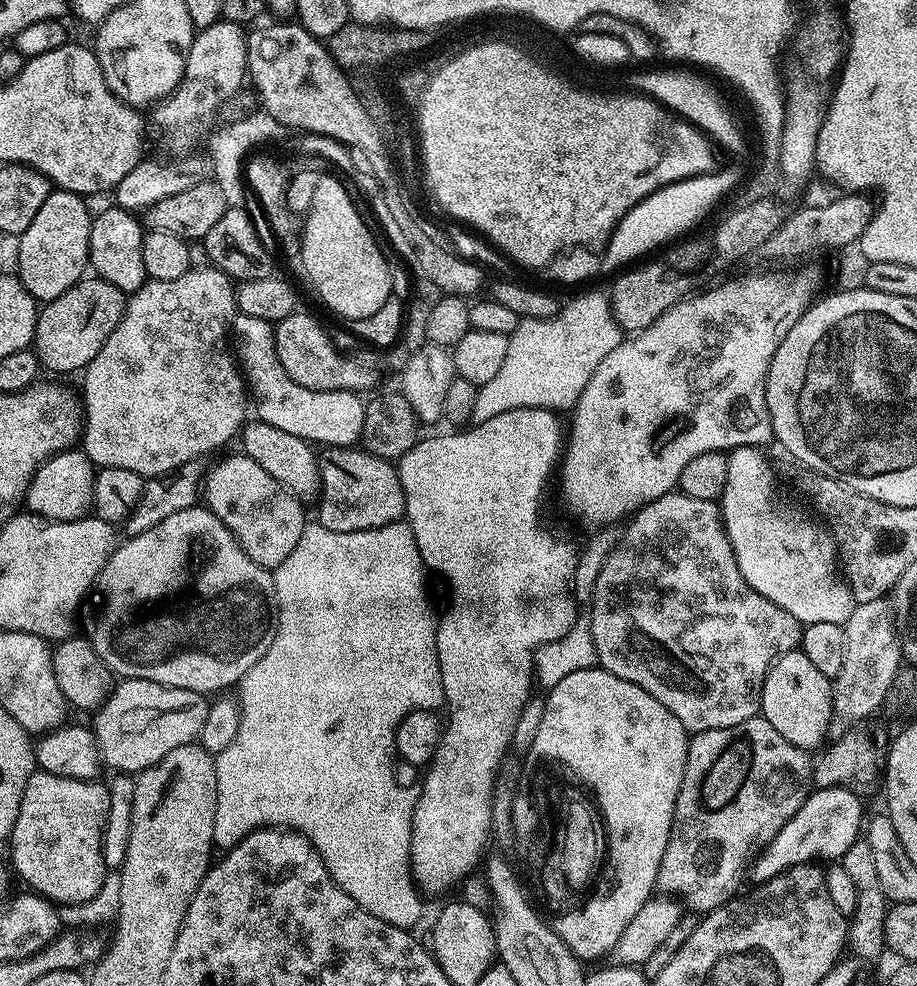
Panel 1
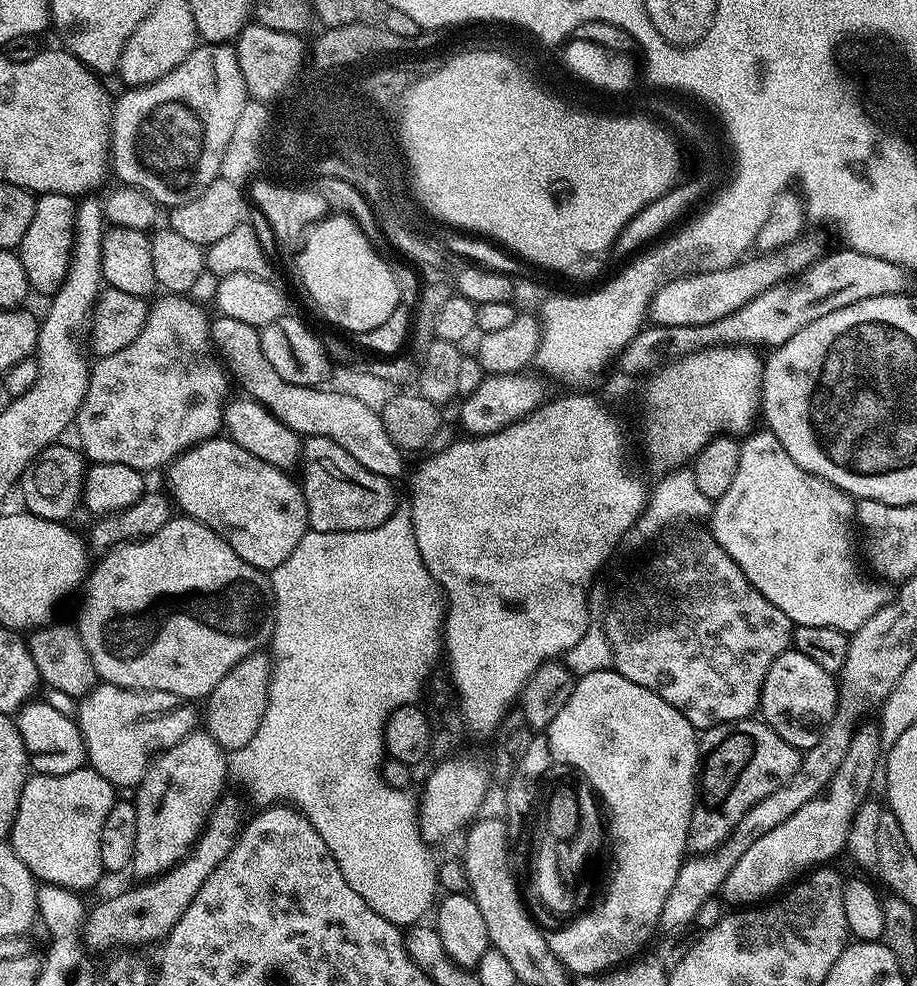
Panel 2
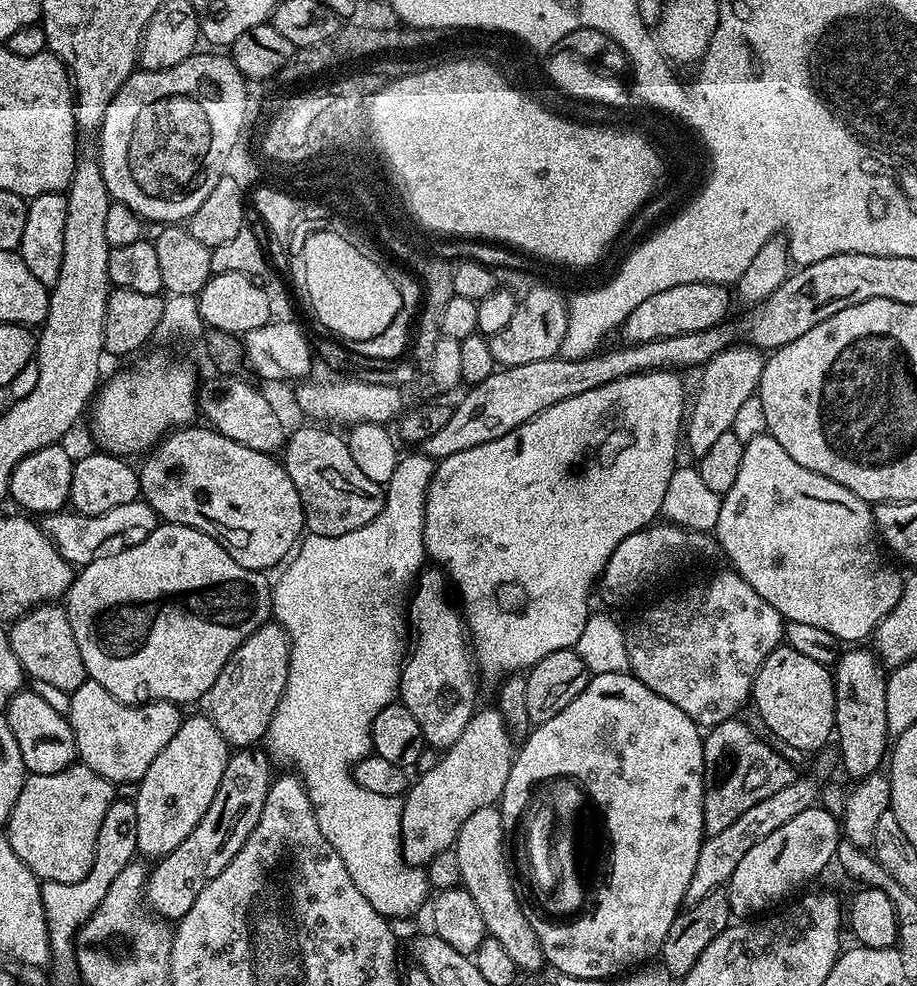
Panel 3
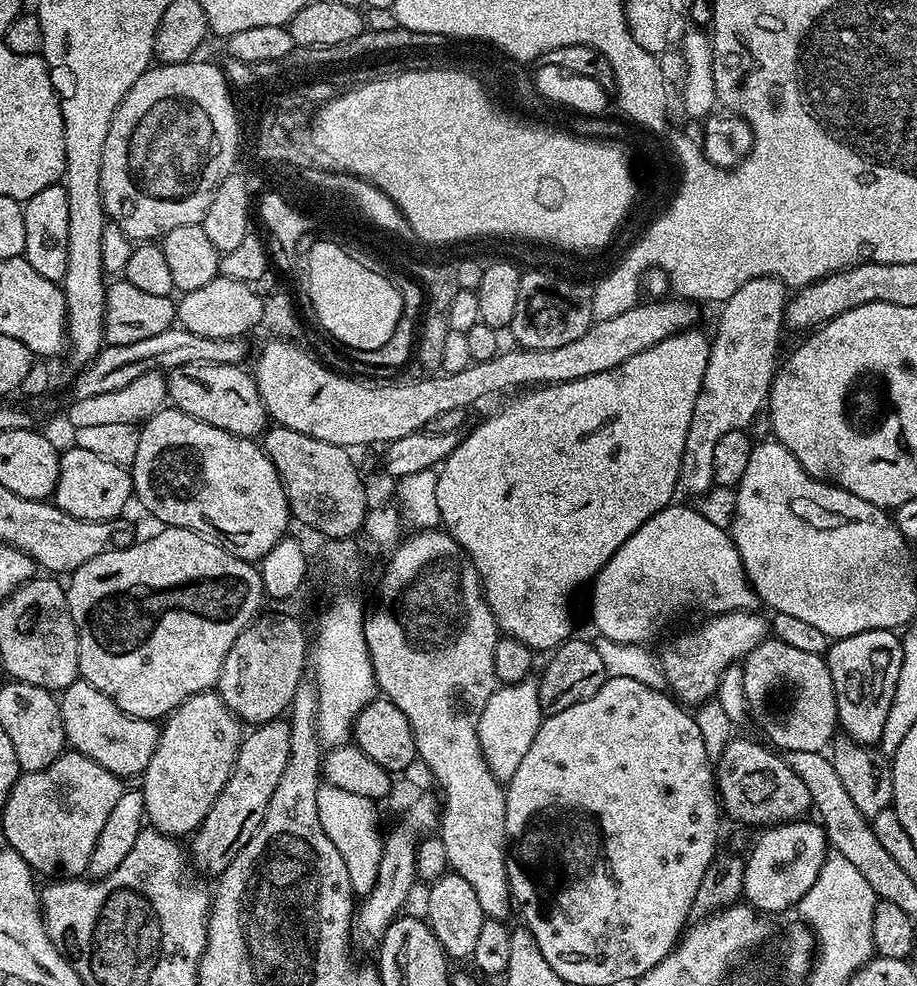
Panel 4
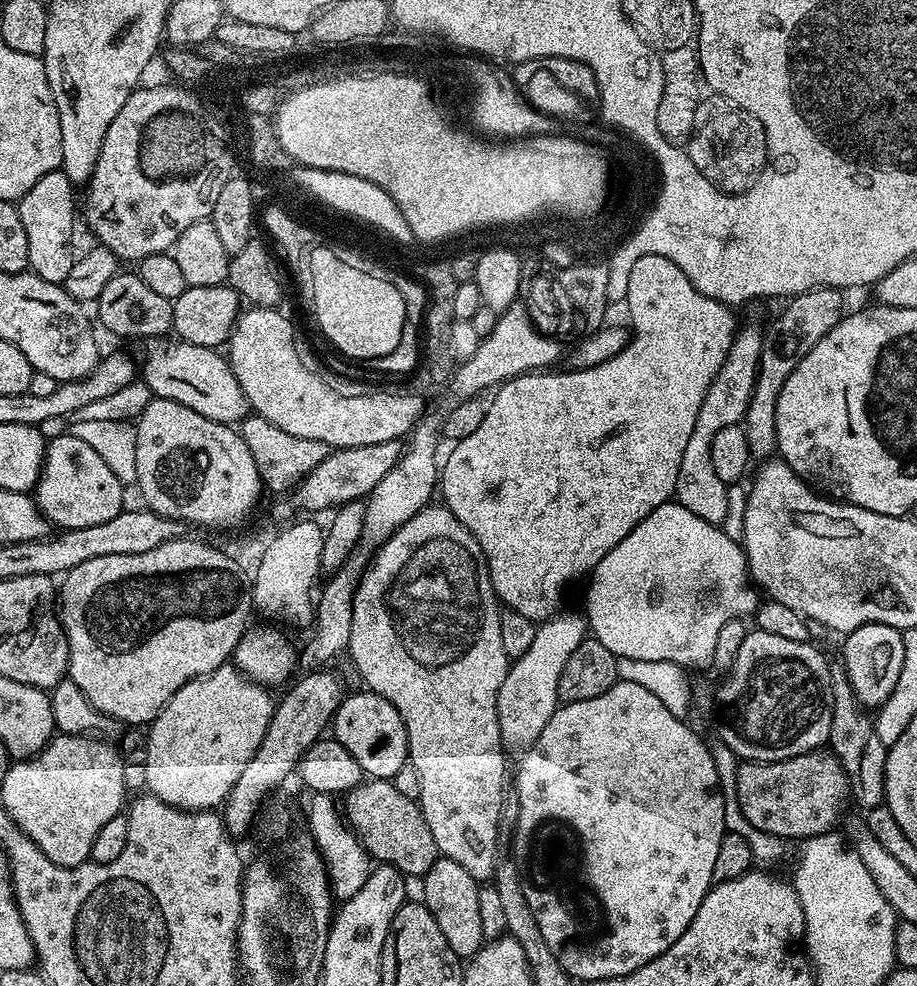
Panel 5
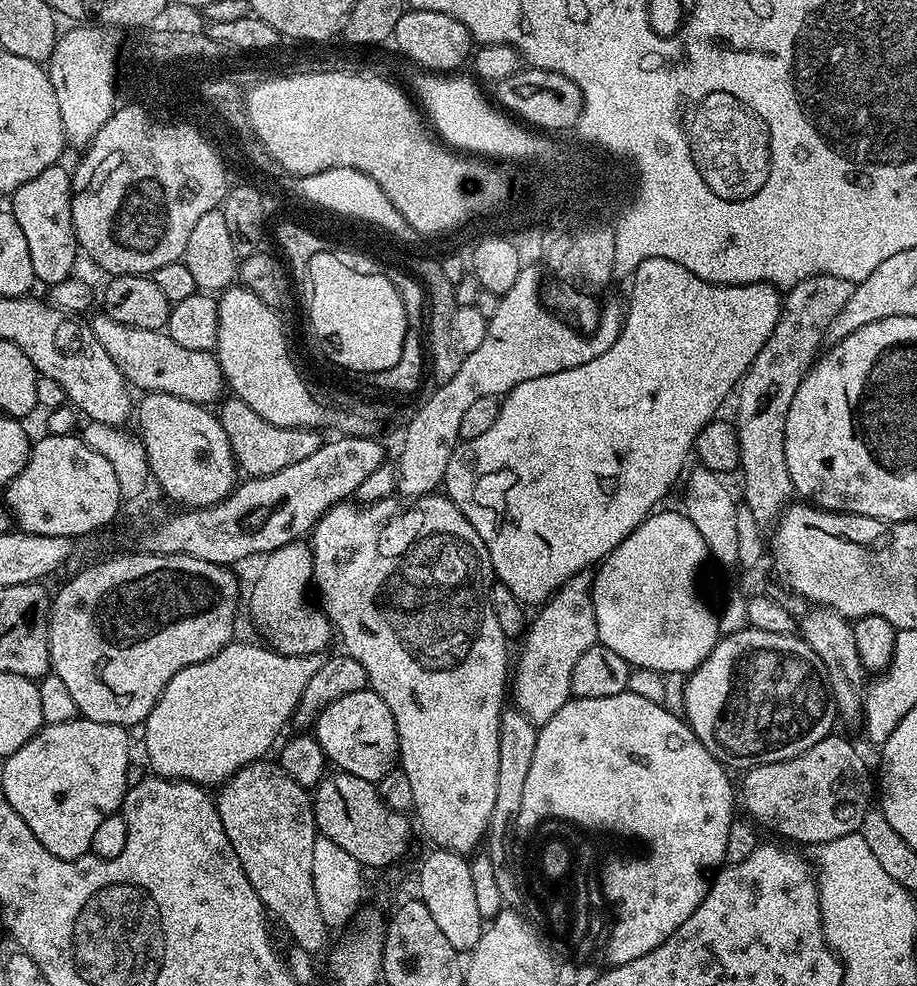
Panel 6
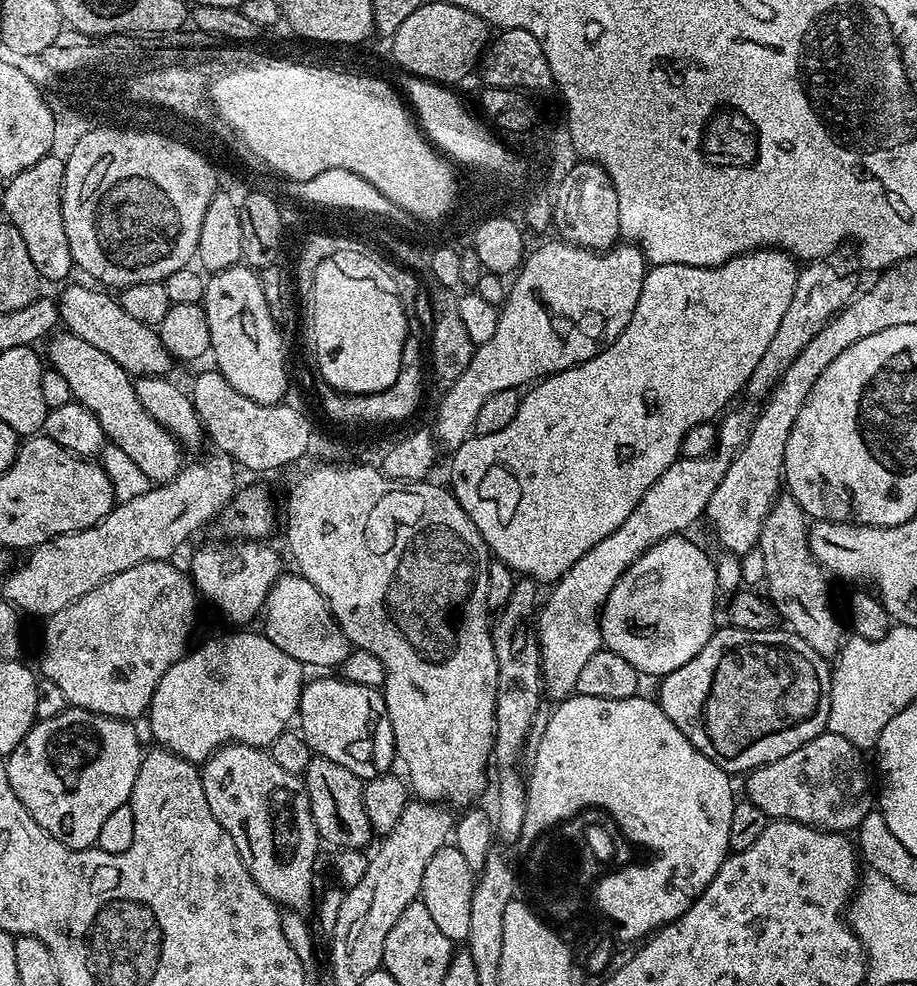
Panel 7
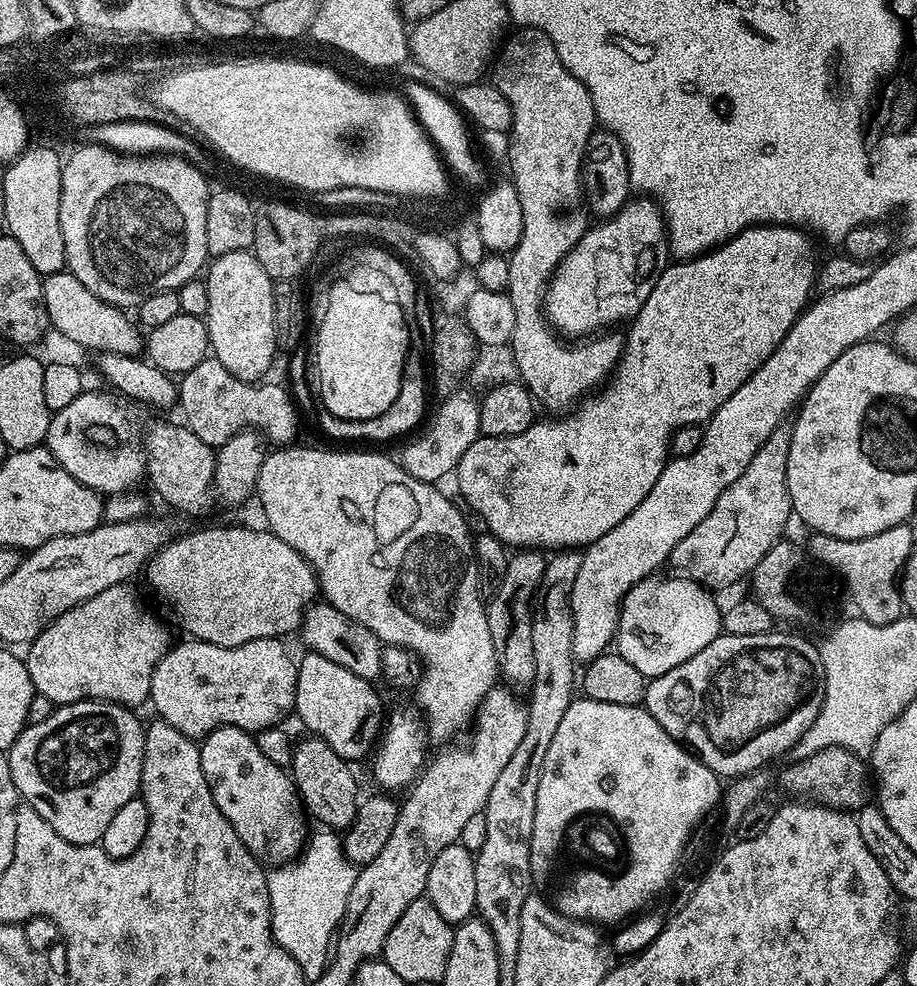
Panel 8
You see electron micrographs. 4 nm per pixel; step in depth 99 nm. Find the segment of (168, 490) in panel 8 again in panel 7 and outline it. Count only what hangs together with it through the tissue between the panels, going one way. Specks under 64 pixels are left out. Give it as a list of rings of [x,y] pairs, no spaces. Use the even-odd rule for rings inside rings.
[[[67,330],[61,333],[61,336],[53,335],[47,341],[49,344],[46,360],[51,367],[58,370],[58,374],[62,374],[62,378],[66,378],[73,401],[90,410],[94,418],[98,418],[105,437],[120,447],[153,485],[175,480],[176,473],[182,467],[182,445],[171,432],[167,432],[162,425],[154,422],[154,418],[150,418],[150,414],[146,414],[142,402],[138,402],[133,377],[129,376],[126,370],[122,370],[122,366],[118,366],[114,358],[109,358],[102,354],[102,350],[90,346],[90,342]]]

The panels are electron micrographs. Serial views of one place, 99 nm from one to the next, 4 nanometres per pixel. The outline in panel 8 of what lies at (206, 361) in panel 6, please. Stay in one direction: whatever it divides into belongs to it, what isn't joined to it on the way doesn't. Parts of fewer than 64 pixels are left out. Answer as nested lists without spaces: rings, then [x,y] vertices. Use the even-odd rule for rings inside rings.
[[[65,270],[58,274],[43,277],[44,301],[49,325],[57,328],[72,344],[93,348],[93,353],[113,352],[127,356],[140,356],[142,352],[142,332],[135,323],[127,320],[125,309],[116,308],[102,298],[90,294],[78,278]],[[141,335],[141,336],[140,336]]]

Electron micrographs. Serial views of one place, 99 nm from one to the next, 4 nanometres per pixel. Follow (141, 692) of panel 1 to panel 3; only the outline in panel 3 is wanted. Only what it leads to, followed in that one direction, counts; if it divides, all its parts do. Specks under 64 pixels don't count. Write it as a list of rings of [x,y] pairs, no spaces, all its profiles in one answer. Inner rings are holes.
[[[90,679],[84,680],[82,686],[70,693],[67,700],[66,715],[72,723],[79,763],[94,770],[94,774],[112,781],[116,786],[128,784],[131,780],[132,783],[140,781],[146,770],[150,770],[150,762],[154,762],[154,758],[158,758],[158,754],[166,750],[170,738],[174,738],[174,734],[178,734],[180,729],[181,705],[172,704],[169,700],[154,700],[151,704],[123,704],[102,686],[98,686],[98,682]]]

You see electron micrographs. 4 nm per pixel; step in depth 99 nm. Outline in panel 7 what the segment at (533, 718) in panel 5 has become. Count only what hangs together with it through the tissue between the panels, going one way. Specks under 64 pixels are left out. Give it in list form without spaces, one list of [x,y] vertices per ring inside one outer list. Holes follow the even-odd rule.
[[[731,412],[719,421],[718,447],[712,455],[693,460],[675,460],[666,474],[659,476],[654,486],[642,494],[638,506],[630,510],[630,518],[626,518],[614,534],[602,538],[598,546],[586,550],[586,554],[582,554],[582,558],[578,558],[578,562],[574,562],[574,566],[570,566],[570,570],[566,570],[566,574],[551,585],[552,593],[538,612],[540,671],[547,699],[559,702],[573,695],[582,666],[586,666],[588,659],[601,651],[600,613],[618,578],[622,578],[626,569],[650,546],[665,536],[687,533],[687,528],[707,513],[710,494],[714,494],[726,470],[732,465],[734,450],[741,448],[752,432],[751,415]]]

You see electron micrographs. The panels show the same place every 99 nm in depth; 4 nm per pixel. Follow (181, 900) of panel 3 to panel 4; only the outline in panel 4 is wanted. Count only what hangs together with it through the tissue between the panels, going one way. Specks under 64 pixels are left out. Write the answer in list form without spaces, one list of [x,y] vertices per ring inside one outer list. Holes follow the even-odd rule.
[[[281,718],[265,724],[257,724],[249,732],[252,733],[249,736],[247,733],[240,741],[240,749],[236,755],[232,773],[226,786],[222,786],[222,794],[218,794],[218,798],[214,798],[214,806],[210,806],[206,818],[190,836],[190,841],[192,840],[191,863],[195,867],[197,864],[202,871],[209,872],[212,878],[219,877],[220,873],[226,870],[226,866],[230,866],[230,862],[234,862],[234,858],[240,853],[242,846],[246,846],[246,842],[250,842],[250,838],[254,838],[258,826],[262,826],[264,815],[270,806],[270,798],[273,796],[275,788],[278,787],[278,781],[281,780],[283,771],[286,770],[286,761],[290,759],[291,730],[287,719]]]

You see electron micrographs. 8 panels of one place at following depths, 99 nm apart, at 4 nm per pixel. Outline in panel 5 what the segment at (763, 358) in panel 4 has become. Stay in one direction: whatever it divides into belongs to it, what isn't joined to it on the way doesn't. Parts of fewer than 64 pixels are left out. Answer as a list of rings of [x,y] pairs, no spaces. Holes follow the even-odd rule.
[[[748,324],[737,331],[734,342],[726,354],[726,362],[722,362],[722,370],[714,378],[710,390],[706,390],[706,398],[698,410],[698,422],[694,422],[694,431],[686,442],[686,450],[682,454],[682,463],[678,465],[678,482],[676,483],[675,503],[686,506],[698,518],[706,518],[706,522],[723,525],[727,510],[727,490],[729,485],[718,478],[710,458],[710,446],[714,442],[714,434],[726,430],[726,426],[734,426],[743,421],[750,394],[754,390],[754,382],[758,374],[758,362],[762,354],[764,332]]]

